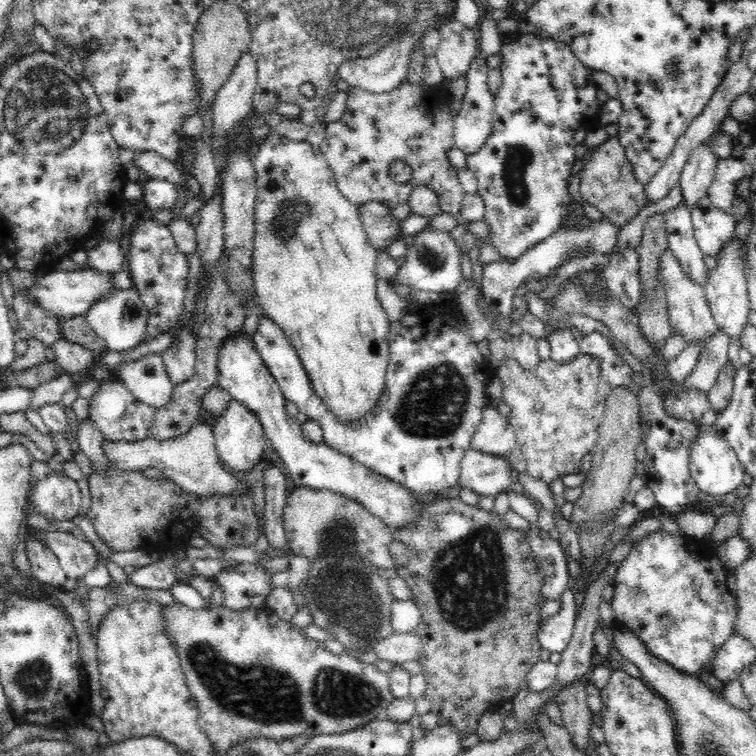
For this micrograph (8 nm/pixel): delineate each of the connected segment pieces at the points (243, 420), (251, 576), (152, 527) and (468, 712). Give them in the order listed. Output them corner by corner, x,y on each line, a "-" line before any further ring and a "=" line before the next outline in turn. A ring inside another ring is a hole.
230,400
228,408
217,418
215,424
215,446
221,463
237,473
251,473
263,461
262,455
267,443
259,418
243,403
=
239,564
220,572
211,580
224,594
222,606
231,609
258,608
266,610
266,598
275,587
271,574
262,564
=
79,451
73,460
82,473
89,476
89,490
92,495
92,506
88,510
90,518
99,538
114,552
126,550
143,550
155,555
174,550
180,542
187,541
192,536
202,536
210,546
229,549
233,546
254,545
260,533
258,517
255,516
252,492
238,497
213,495
209,498
194,497
182,490
170,479
162,480
148,478
140,471
122,471
109,467
104,473
92,471
92,461
86,454
=
443,495
433,504
426,505
426,510
420,514
420,522
393,531
393,540
403,542
410,552
406,565
396,566
394,570
396,575
402,577
402,580
410,587
412,591
411,600
416,603
421,612
420,624
413,631
421,638
421,650
417,656
417,661
422,666
421,673
427,682
424,695
430,700
430,711
438,713
440,721
438,721
437,726
453,726
459,732
461,738
466,738
466,736
475,732
476,722
479,721
482,714
492,712
504,701
512,701
518,690
527,689
528,671
533,664
539,661
538,658
543,649
537,640
537,634
541,624
538,613
542,604
546,602
541,598
544,573
542,573
542,567
540,567
540,559
532,554
525,536
526,533
521,529
508,528
503,521
501,522
500,516
493,512
486,512
478,506
472,507
462,503
458,497
448,499

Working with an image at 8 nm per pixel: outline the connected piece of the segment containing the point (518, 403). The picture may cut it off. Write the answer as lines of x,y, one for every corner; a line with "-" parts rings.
580,354
564,363
554,362
551,358
540,360
534,370
524,370
519,362
510,356
496,368
494,374
503,384
501,400
510,406
509,421
516,434
516,446
510,458
512,469
548,484
569,474
580,474
582,459
596,447
607,398
614,387
602,378
600,365
599,358

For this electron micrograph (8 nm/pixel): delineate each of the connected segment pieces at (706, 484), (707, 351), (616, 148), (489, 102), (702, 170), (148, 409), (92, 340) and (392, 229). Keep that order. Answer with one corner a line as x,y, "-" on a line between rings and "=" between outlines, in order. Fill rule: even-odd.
713,424
700,425
701,434
692,444
689,452
689,472
692,479
696,482
699,491
712,497
721,497
726,494
734,493
743,484
745,471
734,450
724,439
720,439
718,433
714,431
=
718,328
705,344
698,362
681,386
707,393
716,384
719,372
728,363
729,344
729,336
=
617,136
609,137
589,154
590,158
585,156
584,166
578,172
581,202
593,204
602,212
604,219
612,221
612,224
617,227
622,227
630,222
646,205
645,185
636,181
636,175
632,171
632,163
628,161
624,147
620,144
=
481,51
480,54
476,52
476,56
471,60
465,74
468,87
466,95
460,110
456,112
454,118
453,139
455,140
455,147
462,150
466,155
476,154
492,134
495,99
487,86
489,68
486,58
487,56
=
713,137
706,138
700,146
696,146
696,148
692,148
692,154
688,156
688,162
684,164
684,168
682,168
681,177
679,178
680,190
682,192
682,200
685,204
685,207
688,209
694,208
704,196
707,196
708,189
714,180
714,173
717,162
719,158
714,156
714,153
710,150
709,140
=
107,381
100,383
91,396
87,418
106,441
137,442
148,437
155,412
155,408
136,400
122,381
=
75,316
61,322
61,333
67,342
80,344
96,355
106,350
105,340
100,338
96,331
88,324
84,316
=
370,201
358,207
361,223
372,248
386,250
394,241
403,240
401,220
392,215
390,206

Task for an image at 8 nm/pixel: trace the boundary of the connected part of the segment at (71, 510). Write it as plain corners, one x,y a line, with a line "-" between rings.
52,470
29,490
32,512
36,511
48,520
72,521
79,516
82,502
76,483
66,474
57,474

